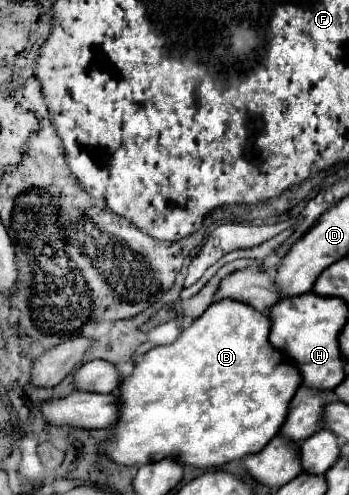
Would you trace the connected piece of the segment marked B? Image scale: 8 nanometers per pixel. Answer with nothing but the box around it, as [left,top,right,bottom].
[104,300,302,468]

